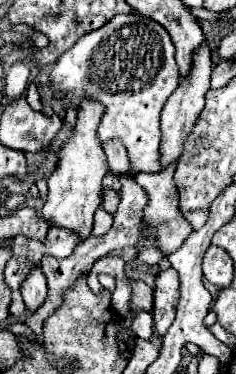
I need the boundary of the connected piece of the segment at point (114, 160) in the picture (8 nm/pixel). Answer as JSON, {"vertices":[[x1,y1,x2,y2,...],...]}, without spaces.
{"vertices":[[108,140,104,144,104,152,106,152,106,158,108,158,108,168,112,172,126,174,130,170,128,152,126,152,126,146,120,140]]}

